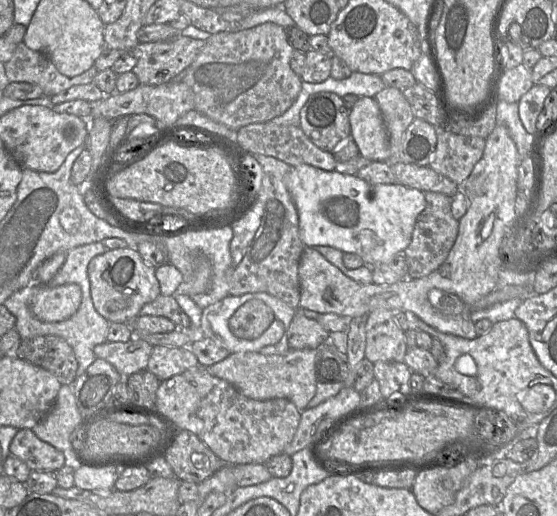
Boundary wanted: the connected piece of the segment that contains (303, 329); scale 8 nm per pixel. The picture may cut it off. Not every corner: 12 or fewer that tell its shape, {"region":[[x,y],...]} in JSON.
{"region":[[296,311],[287,330],[290,349],[317,349],[329,331]]}

